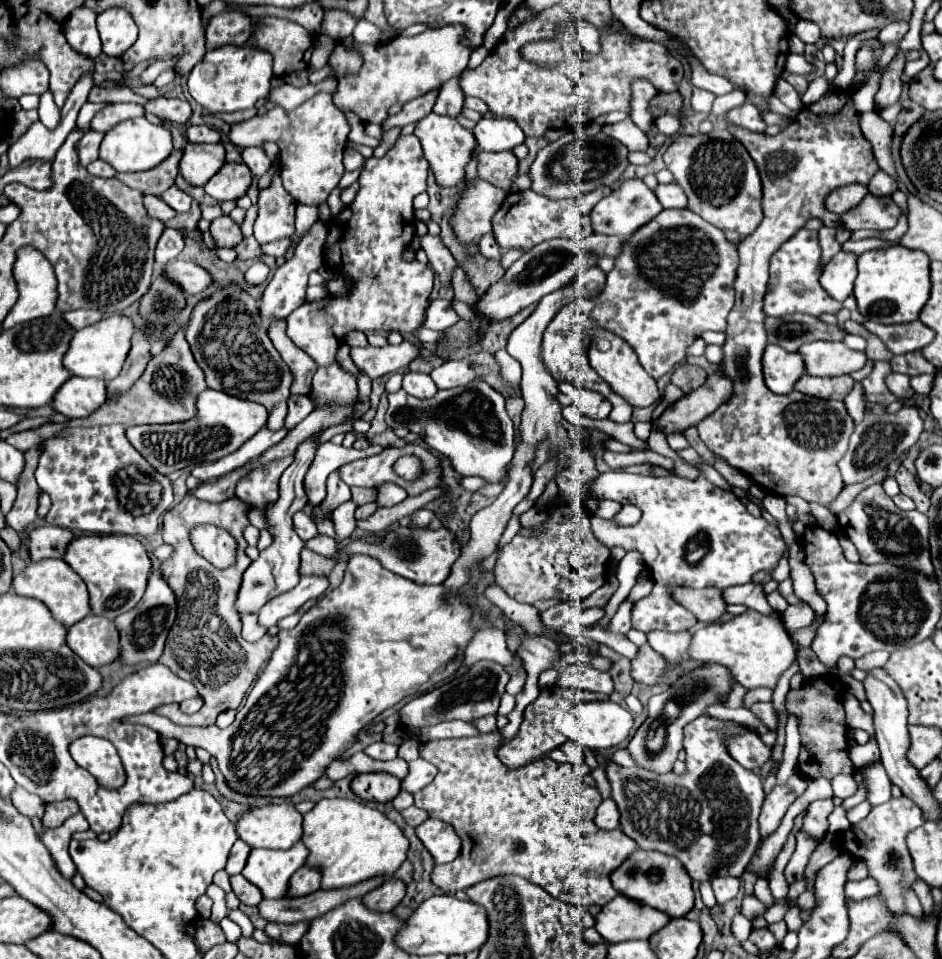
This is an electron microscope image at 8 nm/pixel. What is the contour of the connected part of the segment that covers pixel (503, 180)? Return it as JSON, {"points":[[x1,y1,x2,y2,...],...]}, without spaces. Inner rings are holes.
{"points":[[510,151,502,153,480,153,478,155,478,175,488,183,510,193,514,177,518,175,518,159]]}

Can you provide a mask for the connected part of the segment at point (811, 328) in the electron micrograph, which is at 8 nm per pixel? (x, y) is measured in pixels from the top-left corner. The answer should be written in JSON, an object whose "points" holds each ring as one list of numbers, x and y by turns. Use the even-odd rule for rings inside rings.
{"points":[[794,313,780,319,766,317,766,333,768,333,768,343,776,343,786,351,798,351,804,343,818,339,842,341,848,335,846,329,822,323,818,317,806,313]]}

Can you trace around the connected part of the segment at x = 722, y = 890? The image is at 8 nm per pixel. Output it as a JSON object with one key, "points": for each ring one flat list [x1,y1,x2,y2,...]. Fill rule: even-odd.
{"points":[[718,877,718,879,712,879,712,889,714,889,716,901,720,905,724,905,730,899,734,899,736,893,740,891,740,879,736,879,736,877]]}

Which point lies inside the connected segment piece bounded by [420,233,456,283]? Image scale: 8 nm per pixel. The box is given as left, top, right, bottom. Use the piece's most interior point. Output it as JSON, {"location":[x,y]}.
{"location":[441,259]}

